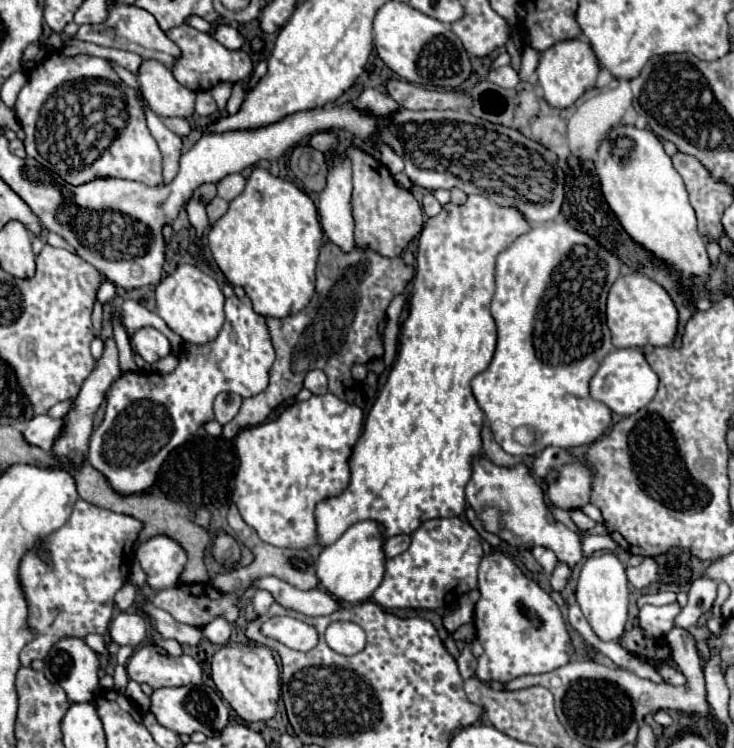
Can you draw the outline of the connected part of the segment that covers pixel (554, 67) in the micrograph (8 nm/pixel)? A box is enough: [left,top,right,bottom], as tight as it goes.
[537,39,599,107]

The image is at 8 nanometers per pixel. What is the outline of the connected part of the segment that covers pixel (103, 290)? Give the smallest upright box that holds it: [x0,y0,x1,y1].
[97,281,116,304]

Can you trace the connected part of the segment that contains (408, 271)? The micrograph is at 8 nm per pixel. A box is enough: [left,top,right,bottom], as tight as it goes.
[223,243,413,439]

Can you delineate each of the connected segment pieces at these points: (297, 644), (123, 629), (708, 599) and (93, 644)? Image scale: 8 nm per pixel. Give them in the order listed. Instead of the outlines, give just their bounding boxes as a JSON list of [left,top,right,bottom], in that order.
[[261,616,318,651],[109,611,147,645],[675,579,717,629],[85,634,111,660]]

